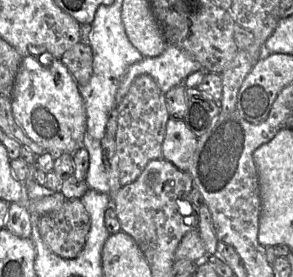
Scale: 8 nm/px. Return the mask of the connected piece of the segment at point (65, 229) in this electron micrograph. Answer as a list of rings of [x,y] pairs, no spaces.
[[[67,199],[59,209],[41,215],[38,222],[46,245],[65,259],[74,259],[81,253],[90,225],[90,216],[81,199]]]

